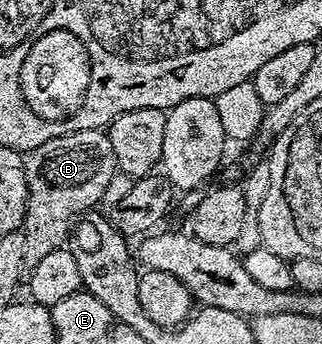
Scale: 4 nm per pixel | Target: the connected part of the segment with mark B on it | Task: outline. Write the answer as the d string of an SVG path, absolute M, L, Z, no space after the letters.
M83 129L75 133L67 133L63 137L48 139L43 145L28 152L24 156L25 176L27 177L27 205L25 206L25 222L23 230L27 241L25 257L26 268L33 268L47 257L47 253L60 251L66 246L71 232L78 219L92 212L93 207L109 191L113 183L113 175L118 174L115 161L115 149L111 149L111 141L104 130Z

